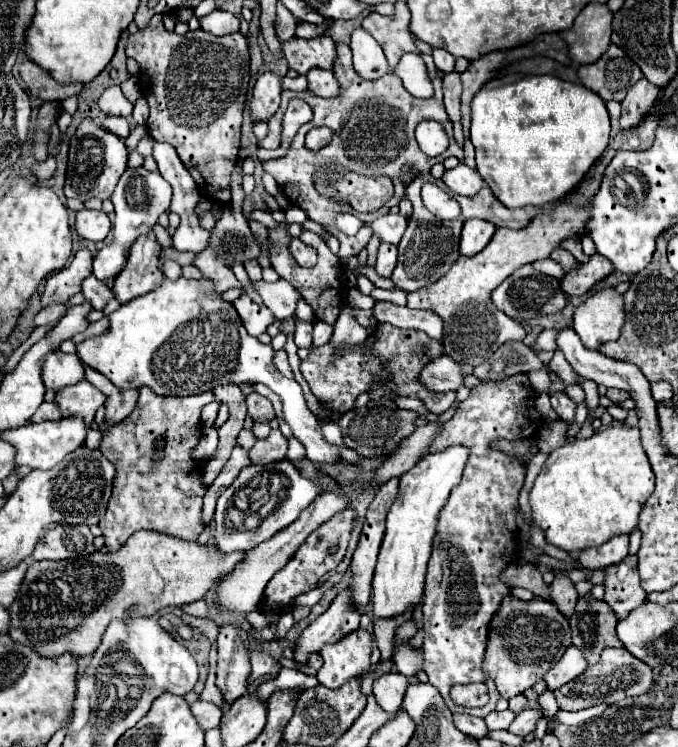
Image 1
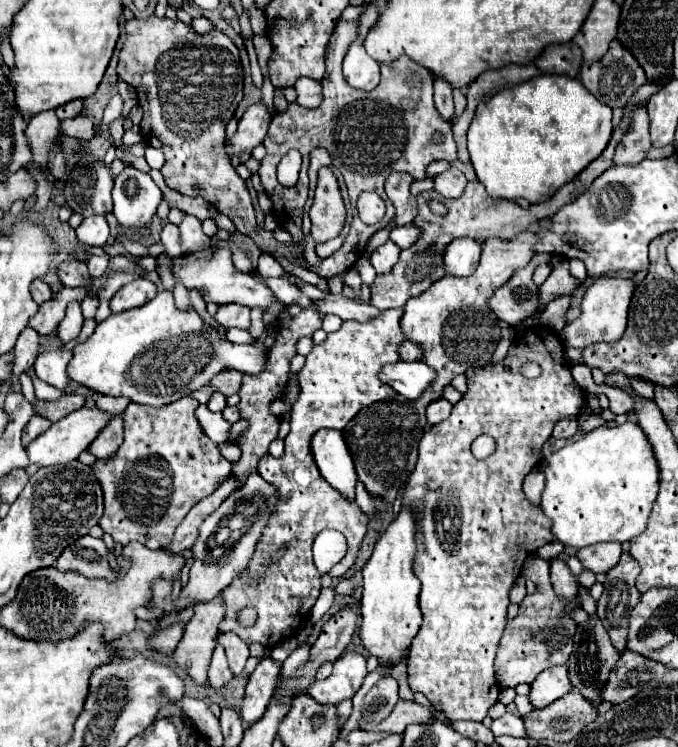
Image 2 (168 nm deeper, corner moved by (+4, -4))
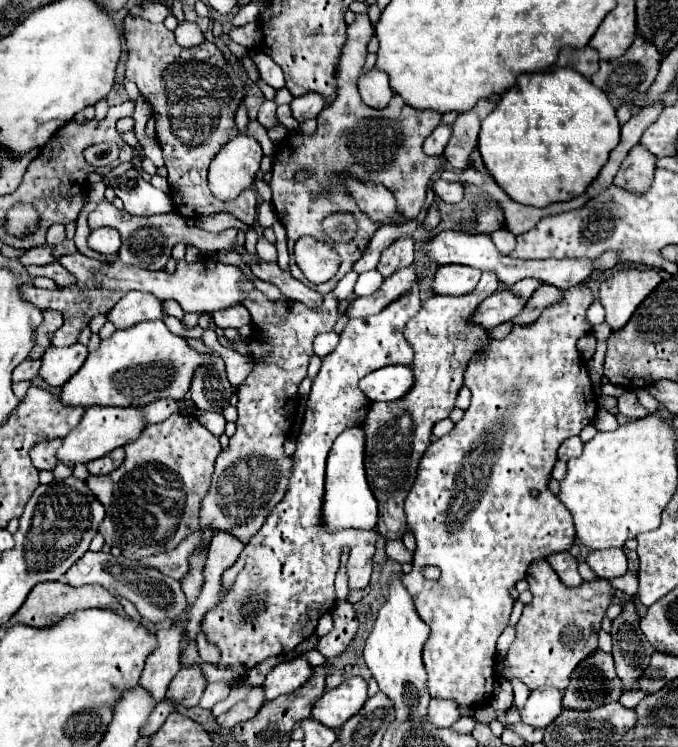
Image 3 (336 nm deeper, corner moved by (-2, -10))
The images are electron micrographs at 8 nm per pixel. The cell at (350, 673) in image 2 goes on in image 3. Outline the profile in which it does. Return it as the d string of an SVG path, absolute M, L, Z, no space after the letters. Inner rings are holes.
M360 676L346 678L336 690L328 690L312 708L312 718L328 728L342 726L368 700L368 684Z

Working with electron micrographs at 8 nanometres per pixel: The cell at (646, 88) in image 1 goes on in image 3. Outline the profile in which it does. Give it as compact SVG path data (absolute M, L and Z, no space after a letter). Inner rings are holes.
M638 144L628 152L618 174L614 176L614 184L626 190L630 188L636 194L642 194L650 188L654 170L656 170L656 156L648 152L646 146Z

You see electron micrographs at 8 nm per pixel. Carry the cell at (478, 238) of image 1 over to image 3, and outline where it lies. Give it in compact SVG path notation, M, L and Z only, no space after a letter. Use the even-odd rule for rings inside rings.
M448 264L448 266L438 266L436 278L434 278L434 294L452 294L452 296L462 296L468 294L476 288L480 280L480 270L464 266L464 264Z

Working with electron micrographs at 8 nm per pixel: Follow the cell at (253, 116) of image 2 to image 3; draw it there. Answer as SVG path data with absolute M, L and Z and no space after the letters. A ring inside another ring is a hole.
M238 134L210 164L208 186L218 200L232 200L252 186L252 178L260 168L262 150L254 136Z

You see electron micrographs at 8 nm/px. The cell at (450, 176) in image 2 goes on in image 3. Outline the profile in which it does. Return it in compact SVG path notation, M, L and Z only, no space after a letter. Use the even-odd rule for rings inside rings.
M436 180L434 182L434 192L440 196L444 202L458 204L464 198L464 184L462 182L446 182L446 180Z

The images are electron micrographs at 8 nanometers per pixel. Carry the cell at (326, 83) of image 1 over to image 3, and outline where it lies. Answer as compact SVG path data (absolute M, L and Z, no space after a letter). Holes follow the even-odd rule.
M306 92L302 96L296 96L292 102L290 102L290 108L292 108L292 116L302 122L306 118L316 118L322 108L324 108L324 98L318 96L316 92Z

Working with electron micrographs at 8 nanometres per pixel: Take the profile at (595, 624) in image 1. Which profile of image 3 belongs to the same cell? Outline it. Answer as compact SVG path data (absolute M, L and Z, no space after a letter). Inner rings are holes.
M596 650L574 668L562 706L576 710L598 708L608 702L618 702L622 690L622 682L614 670L614 658L608 652Z

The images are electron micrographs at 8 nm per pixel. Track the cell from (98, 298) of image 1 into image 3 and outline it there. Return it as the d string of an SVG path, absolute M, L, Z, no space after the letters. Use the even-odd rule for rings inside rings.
M58 262L48 264L48 266L28 266L26 270L28 270L28 274L30 274L32 278L36 278L36 276L48 276L48 278L52 278L58 286L70 286L70 284L76 284L74 274L66 272L66 268L62 268Z

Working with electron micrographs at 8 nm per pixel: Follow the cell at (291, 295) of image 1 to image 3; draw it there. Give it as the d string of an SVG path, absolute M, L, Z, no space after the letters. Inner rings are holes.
M80 252L62 256L58 262L78 278L78 284L54 292L36 288L34 284L22 286L24 298L36 304L40 310L54 308L64 314L64 326L56 330L52 336L54 346L72 346L84 324L88 324L96 314L106 314L130 290L150 292L162 302L174 298L184 312L216 312L222 308L230 308L234 304L242 304L242 296L254 290L254 282L248 280L238 266L222 264L220 260L214 258L206 258L206 262L198 260L192 264L180 262L174 274L168 274L164 270L150 272L146 268L134 268L122 262L112 262L112 264L98 262L88 256L82 256Z

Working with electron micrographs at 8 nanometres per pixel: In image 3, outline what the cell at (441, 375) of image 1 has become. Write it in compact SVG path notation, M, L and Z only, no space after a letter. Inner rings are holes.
M386 366L360 380L362 392L374 402L390 402L406 396L414 386L412 366Z

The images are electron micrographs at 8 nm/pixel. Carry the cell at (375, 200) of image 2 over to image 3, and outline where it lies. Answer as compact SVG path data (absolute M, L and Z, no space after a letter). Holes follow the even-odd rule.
M356 180L346 182L346 190L356 198L356 204L366 212L374 222L390 224L396 212L396 200L390 190L380 184L364 184Z

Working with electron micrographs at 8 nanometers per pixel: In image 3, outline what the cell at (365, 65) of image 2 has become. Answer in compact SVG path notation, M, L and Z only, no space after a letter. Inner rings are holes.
M376 66L370 68L368 72L360 74L358 92L360 92L362 100L372 108L384 108L392 98L392 88L390 88L388 80L390 78L386 76L386 72L382 72Z

